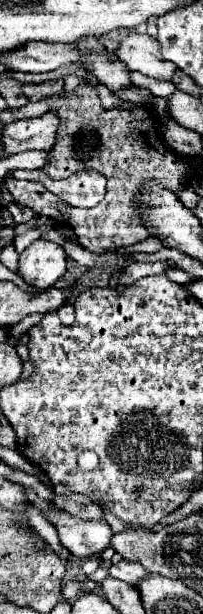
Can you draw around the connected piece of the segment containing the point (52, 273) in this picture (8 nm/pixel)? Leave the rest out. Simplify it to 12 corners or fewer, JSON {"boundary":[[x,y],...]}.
{"boundary":[[37,239],[19,259],[19,275],[39,289],[67,271],[61,245]]}

